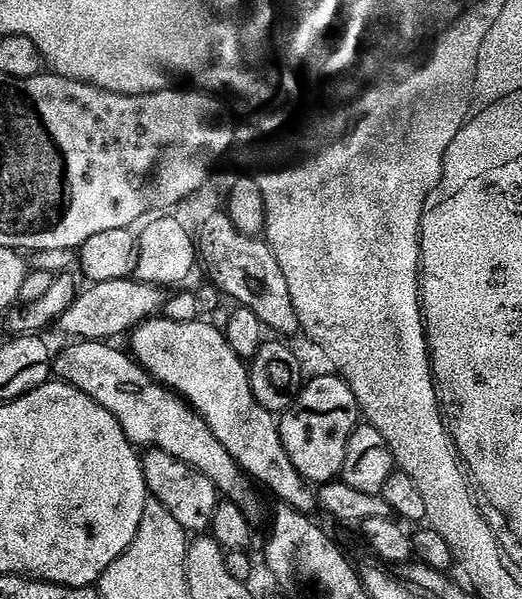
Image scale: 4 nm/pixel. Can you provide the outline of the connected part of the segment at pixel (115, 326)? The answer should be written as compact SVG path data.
M135 277L106 280L89 285L89 290L79 295L76 303L60 318L59 329L64 329L72 340L105 342L131 335L136 327L161 313L170 299L165 287L137 282Z

